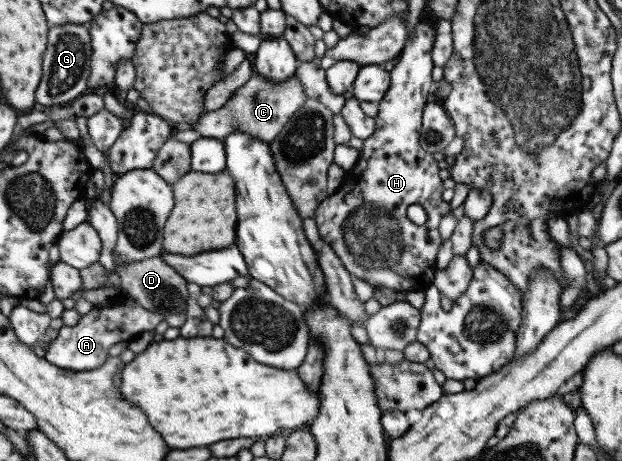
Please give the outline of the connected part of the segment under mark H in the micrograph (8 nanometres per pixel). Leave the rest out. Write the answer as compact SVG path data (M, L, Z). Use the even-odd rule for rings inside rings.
M424 17L415 30L407 37L403 50L400 51L395 67L390 71L390 86L385 97L379 101L375 116L376 132L366 138L360 150L356 166L345 173L342 186L334 194L328 195L316 209L316 221L321 241L326 241L338 255L345 269L362 278L376 288L391 288L397 292L425 291L433 284L436 267L436 254L442 239L438 233L438 224L451 210L450 202L442 199L443 180L438 175L438 161L432 154L422 150L419 140L422 134L423 110L432 99L436 82L432 79L432 58L436 21ZM410 204L420 204L426 210L427 220L421 226L408 219L406 208Z

